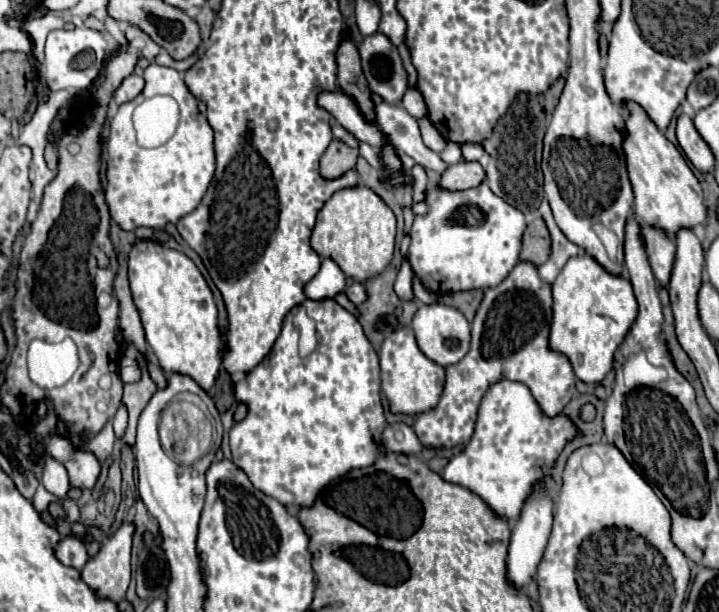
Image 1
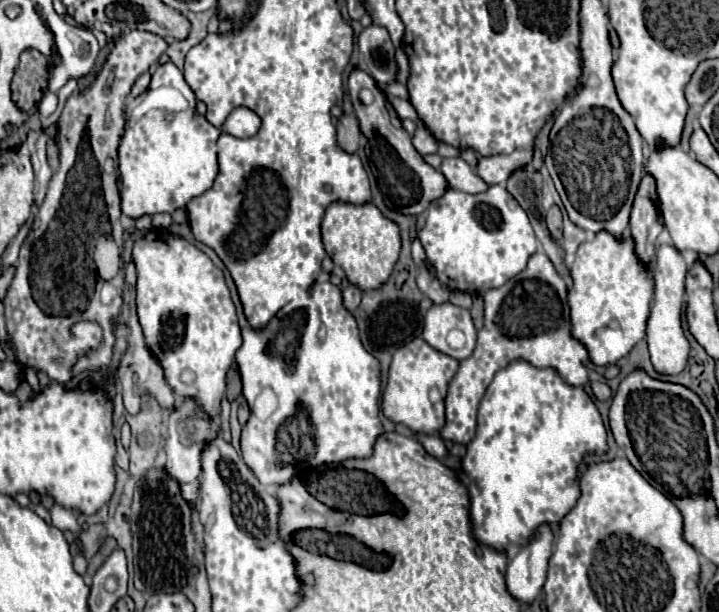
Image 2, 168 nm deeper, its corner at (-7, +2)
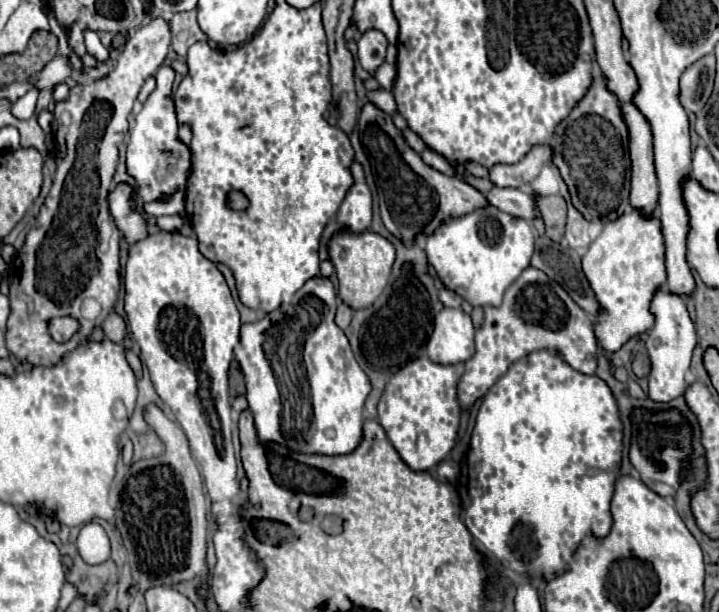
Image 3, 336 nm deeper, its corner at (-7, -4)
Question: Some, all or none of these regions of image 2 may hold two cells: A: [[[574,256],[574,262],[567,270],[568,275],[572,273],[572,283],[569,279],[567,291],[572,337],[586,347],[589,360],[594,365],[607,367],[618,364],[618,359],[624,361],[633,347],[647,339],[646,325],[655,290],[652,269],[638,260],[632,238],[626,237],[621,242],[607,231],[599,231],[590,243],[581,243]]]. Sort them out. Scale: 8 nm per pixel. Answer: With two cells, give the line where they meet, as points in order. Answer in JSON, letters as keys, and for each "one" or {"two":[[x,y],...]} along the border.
{"A":"one"}

